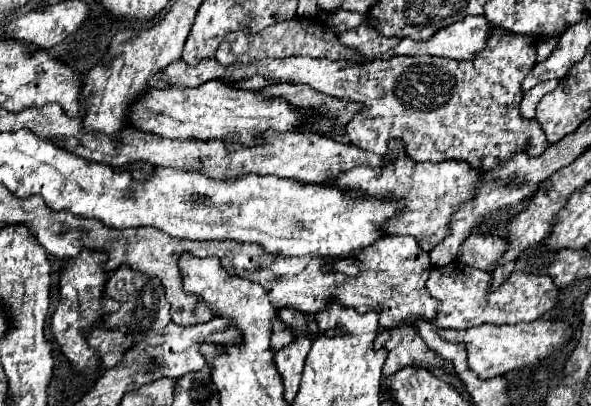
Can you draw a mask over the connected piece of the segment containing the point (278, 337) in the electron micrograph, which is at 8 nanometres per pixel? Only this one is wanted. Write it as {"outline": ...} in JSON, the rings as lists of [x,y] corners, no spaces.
{"outline":[[[275,318],[273,320],[273,350],[279,350],[281,346],[285,346],[285,342],[289,342],[289,332],[285,330],[285,326],[281,326],[281,320]]]}

